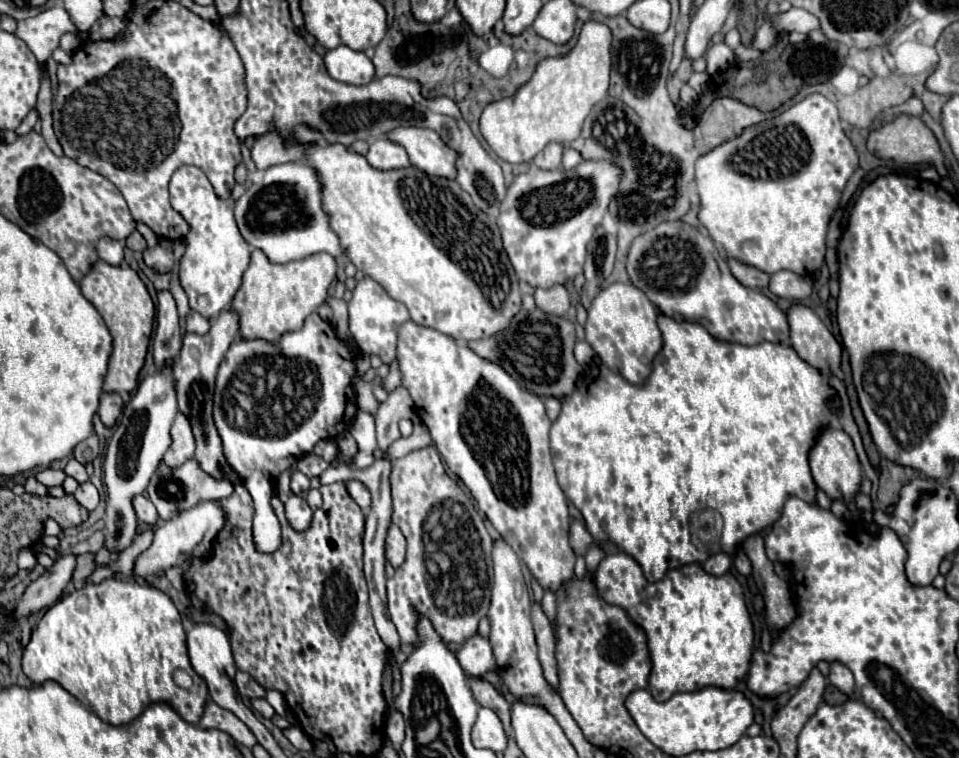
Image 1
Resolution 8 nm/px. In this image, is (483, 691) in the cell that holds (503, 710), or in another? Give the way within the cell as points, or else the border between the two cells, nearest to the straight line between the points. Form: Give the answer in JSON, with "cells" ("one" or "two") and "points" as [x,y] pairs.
{"cells":"one","points":[[493,697]]}

